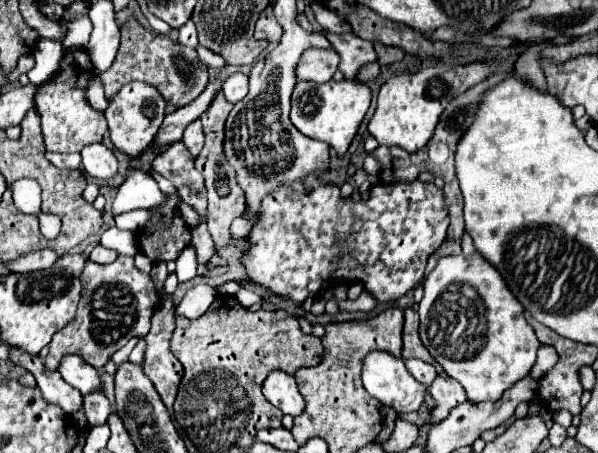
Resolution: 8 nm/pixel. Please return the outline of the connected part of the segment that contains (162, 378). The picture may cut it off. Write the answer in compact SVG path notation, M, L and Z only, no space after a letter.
M167 297L151 319L151 331L145 337L147 351L143 361L143 371L155 385L165 407L171 411L177 395L177 387L183 377L183 365L173 357L169 349L171 335L175 331L175 303Z

